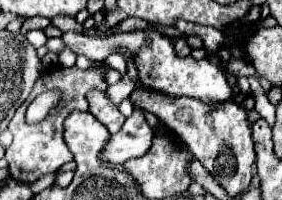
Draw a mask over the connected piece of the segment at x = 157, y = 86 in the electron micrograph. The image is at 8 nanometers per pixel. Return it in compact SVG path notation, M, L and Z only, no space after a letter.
M144 29L144 33L146 33L146 43L134 55L138 79L142 85L166 93L170 97L194 97L200 99L202 103L224 103L232 99L232 87L228 85L222 69L212 65L208 59L200 59L200 61L196 61L194 57L182 59L174 53L172 39L152 29Z

